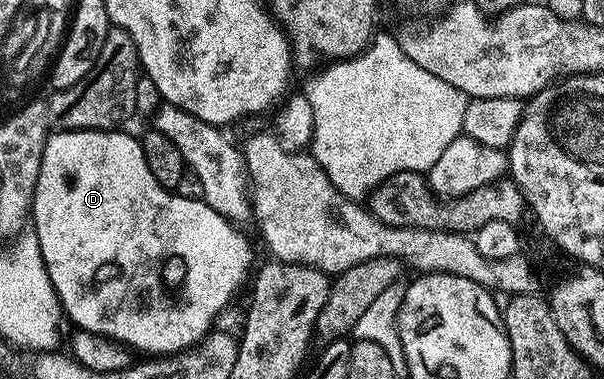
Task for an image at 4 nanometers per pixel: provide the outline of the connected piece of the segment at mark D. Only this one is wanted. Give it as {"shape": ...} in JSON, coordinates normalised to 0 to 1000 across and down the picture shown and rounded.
{"shape":[[[127,340],[118,351],[89,346],[78,359],[73,409],[66,430],[66,462],[60,472],[56,549],[53,554],[53,615],[63,631],[66,673],[79,715],[83,755],[93,768],[101,823],[116,834],[118,860],[157,879],[166,889],[207,916],[210,923],[230,921],[235,937],[295,937],[321,918],[349,887],[348,865],[354,844],[381,805],[381,792],[394,773],[401,749],[409,749],[417,720],[421,657],[414,636],[386,594],[387,583],[369,565],[361,565],[336,528],[305,525],[293,504],[268,499],[265,483],[245,451],[238,420],[233,369],[227,359],[214,361],[204,346],[172,340]]]}

